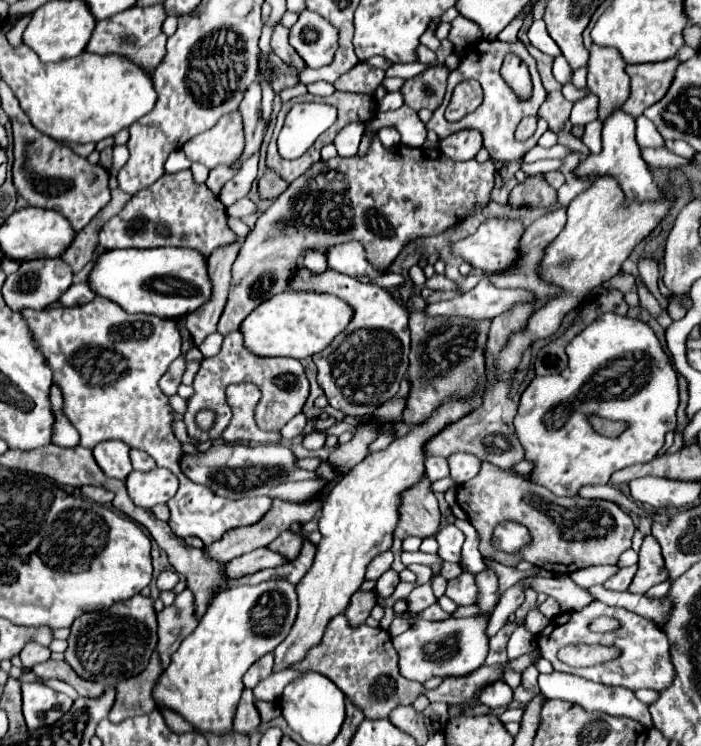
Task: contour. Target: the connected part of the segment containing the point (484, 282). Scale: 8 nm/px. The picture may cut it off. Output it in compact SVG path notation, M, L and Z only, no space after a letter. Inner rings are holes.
M482 278L476 288L446 300L446 302L434 302L426 306L426 316L462 316L472 320L484 320L494 318L508 308L512 308L516 302L522 300L534 300L534 294L528 290L500 290L492 286L488 278Z

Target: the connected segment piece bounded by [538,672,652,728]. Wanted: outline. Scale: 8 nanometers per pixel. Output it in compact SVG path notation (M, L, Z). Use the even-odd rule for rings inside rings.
M552 672L552 674L540 674L538 676L538 684L540 684L540 692L548 698L560 698L560 700L570 700L580 704L586 710L602 710L602 712L610 712L614 716L628 716L640 724L644 724L646 728L652 726L650 714L646 704L642 704L640 700L636 700L634 692L628 688L610 688L604 684L594 684L590 680L582 680L580 676L574 674L564 674L564 672Z

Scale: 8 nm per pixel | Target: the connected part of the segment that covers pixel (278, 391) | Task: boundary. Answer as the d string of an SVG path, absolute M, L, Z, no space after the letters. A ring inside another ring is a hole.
M230 332L222 342L222 352L212 356L212 358L202 360L200 370L196 372L194 382L192 382L194 394L186 400L184 424L188 428L188 434L194 440L198 440L200 444L208 442L208 440L210 442L218 440L222 436L224 428L230 424L232 410L226 404L224 388L228 384L236 384L236 382L252 382L252 384L260 386L262 398L260 398L258 408L256 408L256 420L258 420L258 426L262 430L282 430L284 424L288 424L296 414L302 412L302 406L304 406L304 402L308 398L308 380L306 380L302 364L296 358L260 358L260 356L254 356L252 352L246 352L246 348L240 344L240 332ZM272 406L276 408L274 416L270 414ZM200 408L212 408L218 414L222 414L222 416L218 416L218 422L210 432L202 432L194 424L194 416L196 416L196 412Z

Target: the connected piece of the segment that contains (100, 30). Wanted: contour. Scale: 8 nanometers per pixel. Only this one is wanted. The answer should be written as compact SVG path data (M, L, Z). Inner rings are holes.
M162 4L148 6L148 8L134 6L134 8L128 8L126 12L114 14L114 16L96 24L96 28L92 32L92 38L86 46L86 52L100 54L100 56L118 54L118 56L124 56L130 62L138 64L146 74L152 74L154 66L158 66L162 62L162 56L166 54L166 34L162 32L164 18L166 18L166 12L164 12ZM122 36L134 36L134 44L130 44L130 46L122 44L122 40L120 40Z

